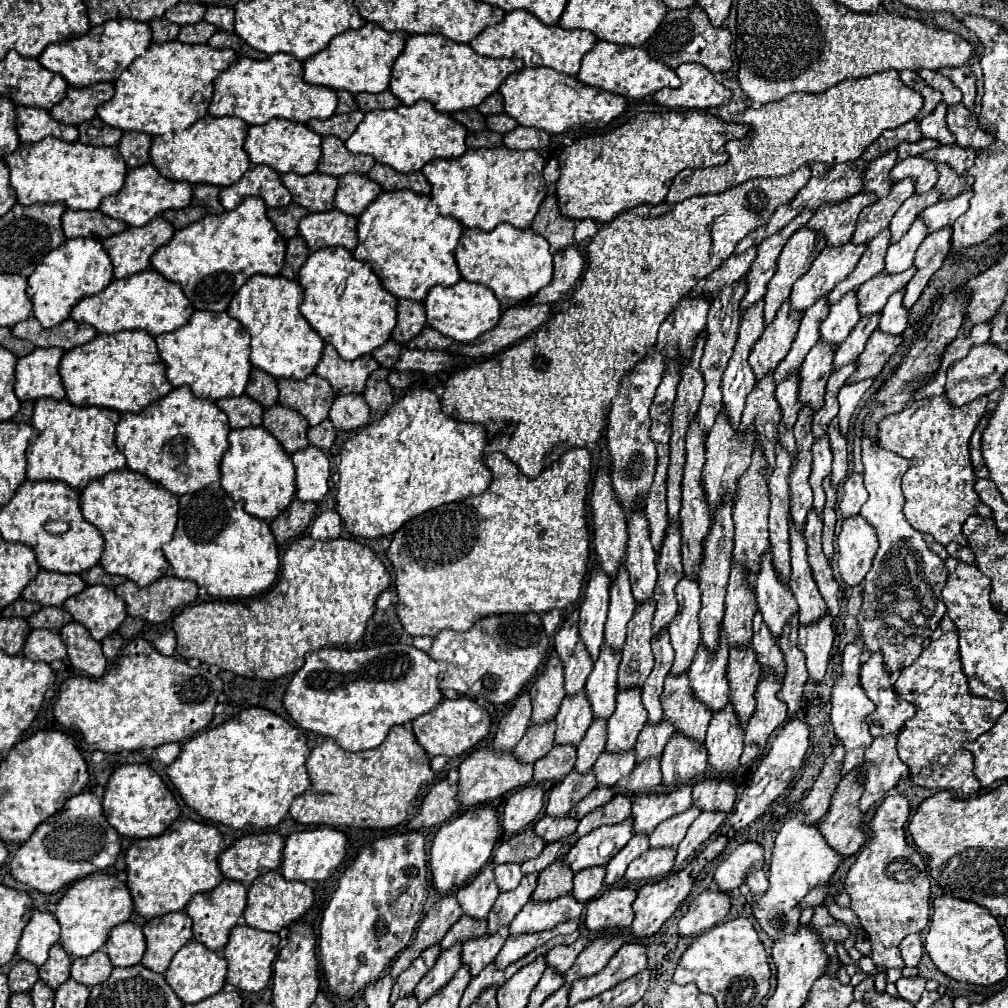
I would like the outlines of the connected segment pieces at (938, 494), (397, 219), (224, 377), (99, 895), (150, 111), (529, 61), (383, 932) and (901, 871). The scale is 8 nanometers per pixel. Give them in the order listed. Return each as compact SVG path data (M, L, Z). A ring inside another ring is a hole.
M934 396L912 400L900 414L892 414L878 422L878 446L912 462L902 476L906 520L918 532L932 534L942 546L948 542L966 546L968 542L962 534L962 524L968 516L984 516L980 514L982 502L974 490L976 476L970 462L968 442L986 412L986 404L988 398L980 396L970 404L954 408L946 396Z
M412 190L382 192L358 216L358 246L352 252L356 260L372 266L384 290L396 298L412 298L422 302L424 294L436 284L452 286L460 280L454 262L454 248L464 228L456 218L442 216L430 196Z
M196 310L182 328L154 338L166 366L166 378L174 388L188 386L198 398L220 400L244 394L252 364L248 362L248 332L226 312Z
M90 874L86 878L80 878L66 890L62 900L56 904L54 916L62 928L58 942L60 942L60 946L64 946L64 950L72 958L90 956L92 952L100 950L106 944L108 932L116 924L122 924L130 918L132 908L134 908L132 896L130 896L126 884L120 882L116 876Z
M178 40L164 44L150 44L148 50L136 58L114 82L114 96L96 108L96 114L108 126L116 126L122 132L144 132L148 136L168 134L172 130L188 128L196 120L208 114L208 104L214 90L214 78L236 62L236 52L230 48L212 48L208 44L182 44Z
M514 10L504 16L502 22L484 28L472 42L470 48L480 56L492 58L518 58L524 66L546 66L556 72L576 76L580 70L582 54L596 44L596 36L588 30L564 30L560 26L546 26L534 14L526 10Z
M404 832L364 846L354 862L342 872L338 888L326 906L320 924L320 960L334 996L342 1000L358 996L364 986L376 982L390 966L394 956L410 944L414 926L420 920L420 910L416 910L416 894L428 894L430 890L426 860L426 838L420 832Z
M890 794L882 800L872 820L866 824L868 840L856 854L844 890L850 894L850 908L858 916L872 944L872 960L884 968L904 968L900 958L900 942L914 932L922 932L930 920L930 882L926 858L906 842L904 824L908 820L910 806L900 794ZM898 956L898 964L896 964Z

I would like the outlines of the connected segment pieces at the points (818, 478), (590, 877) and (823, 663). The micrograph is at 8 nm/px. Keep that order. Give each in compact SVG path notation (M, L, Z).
M822 436L814 440L812 444L812 472L810 472L810 488L814 492L814 510L822 514L824 508L824 490L822 490L822 480L828 476L832 470L832 452L830 452L830 442L828 436Z
M592 866L580 870L580 874L574 874L574 898L578 902L588 902L596 898L604 886L604 874L606 866Z
M826 610L826 614L820 620L800 626L798 648L806 654L806 666L814 680L824 678L832 644L834 644L834 630L832 630L830 610Z

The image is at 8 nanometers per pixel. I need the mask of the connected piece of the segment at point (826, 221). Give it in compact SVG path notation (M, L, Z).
M860 192L836 206L824 204L814 212L808 226L812 226L812 230L822 230L828 244L840 246L840 242L848 242L852 238L862 208L874 204L876 200L878 200L876 194Z

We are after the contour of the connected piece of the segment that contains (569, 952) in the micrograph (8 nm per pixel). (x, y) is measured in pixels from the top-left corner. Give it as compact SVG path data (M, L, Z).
M578 938L574 944L570 946L554 946L548 954L546 954L546 960L548 960L548 966L550 968L556 968L560 974L564 974L576 960L576 956L584 950L584 946L588 944L586 938Z

